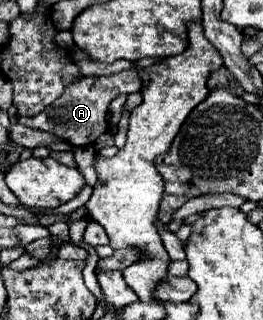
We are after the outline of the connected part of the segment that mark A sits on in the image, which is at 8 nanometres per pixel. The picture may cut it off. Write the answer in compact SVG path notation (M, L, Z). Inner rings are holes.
M126 69L126 71L114 73L110 77L78 77L76 83L70 83L66 87L66 91L50 107L46 107L40 115L18 117L18 123L32 127L32 129L48 131L54 137L68 141L76 147L88 147L88 145L94 145L102 133L108 131L106 111L108 111L110 101L116 99L118 95L136 93L140 89L142 89L142 79L136 69Z

